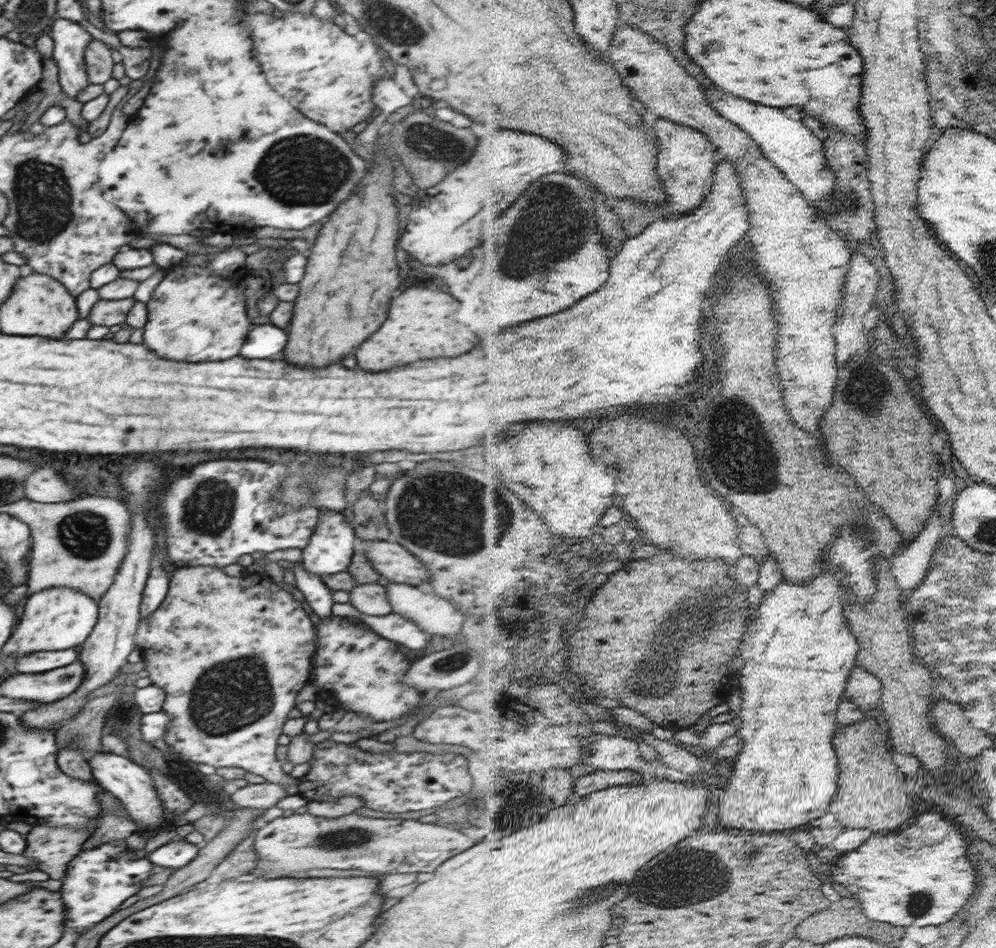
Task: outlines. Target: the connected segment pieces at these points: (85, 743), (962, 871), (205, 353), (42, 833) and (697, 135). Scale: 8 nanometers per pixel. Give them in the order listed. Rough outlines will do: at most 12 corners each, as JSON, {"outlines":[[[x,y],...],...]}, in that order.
{"outlines":[[[121,690],[89,699],[54,733],[60,749],[104,750],[105,714]],[[942,813],[834,865],[866,916],[948,922],[976,888]],[[188,262],[147,302],[144,346],[162,358],[238,356],[250,328],[242,267]],[[35,826],[24,855],[53,880],[80,852],[94,828]],[[661,117],[659,173],[682,218],[713,191],[718,148],[704,131]]]}

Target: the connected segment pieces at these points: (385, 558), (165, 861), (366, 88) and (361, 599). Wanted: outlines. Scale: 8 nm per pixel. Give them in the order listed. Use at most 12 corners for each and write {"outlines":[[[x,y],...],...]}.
{"outlines":[[[394,541],[366,542],[372,568],[390,583],[424,587],[431,575]],[[172,839],[148,854],[154,866],[176,870],[202,845]],[[252,14],[268,84],[352,130],[388,76],[378,48],[312,14]],[[385,586],[354,587],[349,603],[368,616],[392,612]]]}

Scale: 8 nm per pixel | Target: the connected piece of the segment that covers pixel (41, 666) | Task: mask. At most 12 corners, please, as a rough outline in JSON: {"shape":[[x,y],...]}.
{"shape":[[74,649],[48,650],[18,657],[22,674],[38,674],[77,660]]}

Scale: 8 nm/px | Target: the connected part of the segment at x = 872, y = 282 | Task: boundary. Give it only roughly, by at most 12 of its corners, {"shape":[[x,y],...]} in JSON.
{"shape":[[853,254],[845,312],[835,329],[840,367],[866,351],[864,316],[880,294],[880,268]]}

